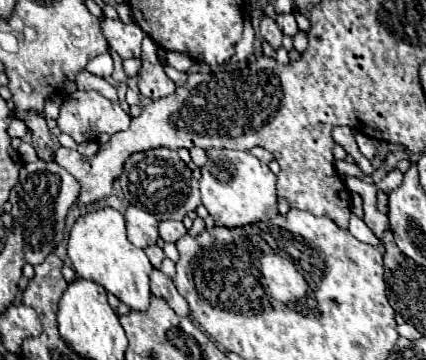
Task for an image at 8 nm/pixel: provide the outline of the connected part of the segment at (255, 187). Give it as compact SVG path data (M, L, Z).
M207 149L207 163L201 167L201 199L217 225L239 227L275 217L277 189L271 169L255 159L249 151Z

